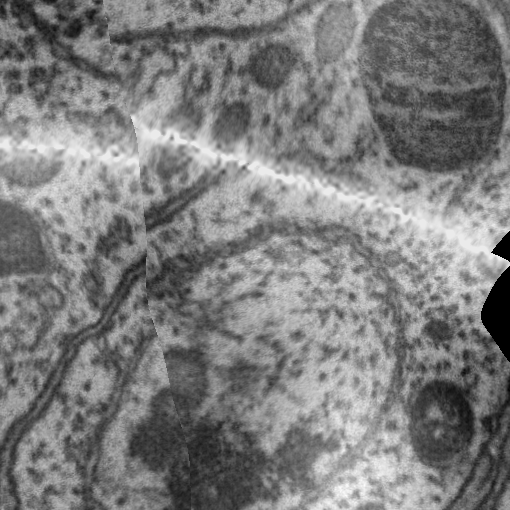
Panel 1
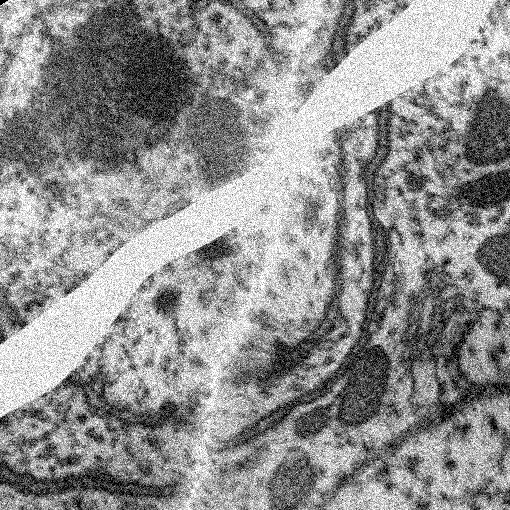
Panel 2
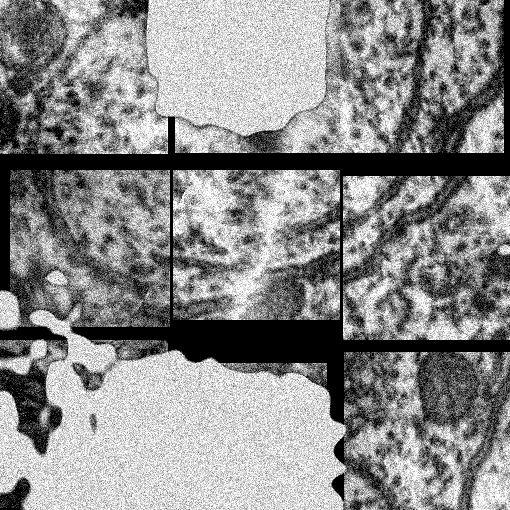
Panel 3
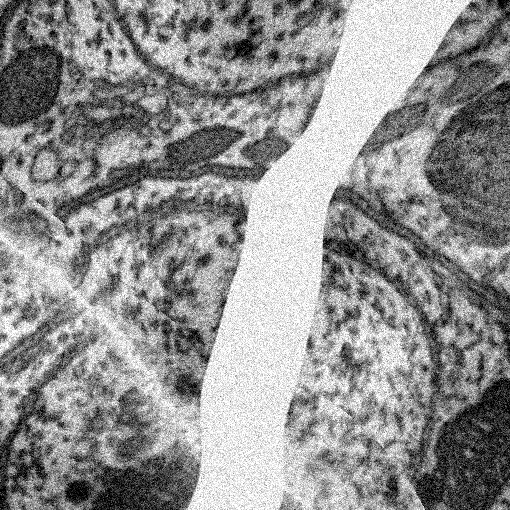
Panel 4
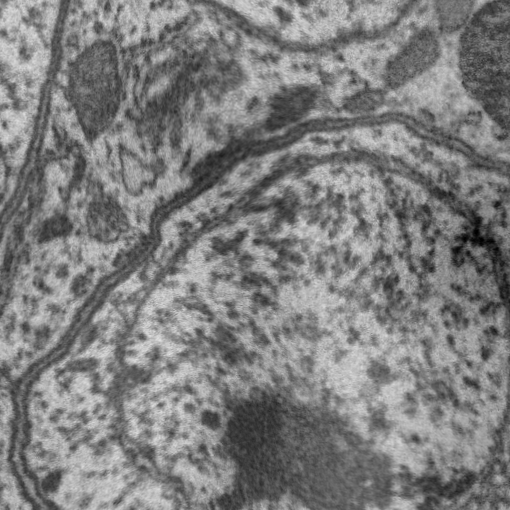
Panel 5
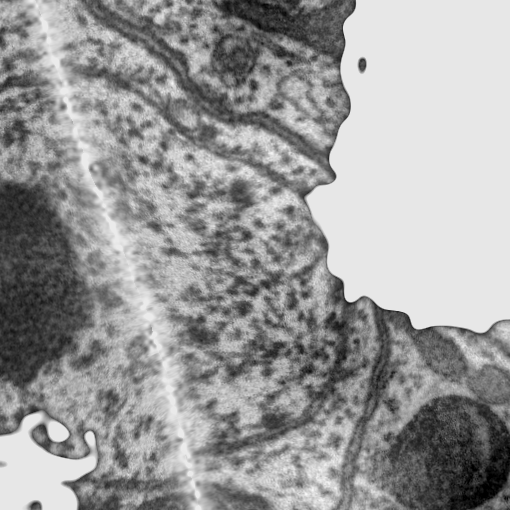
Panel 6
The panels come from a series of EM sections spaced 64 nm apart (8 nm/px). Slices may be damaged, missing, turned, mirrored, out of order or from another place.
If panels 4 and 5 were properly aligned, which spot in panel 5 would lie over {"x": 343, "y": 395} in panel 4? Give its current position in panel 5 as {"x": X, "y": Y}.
{"x": 398, "y": 327}

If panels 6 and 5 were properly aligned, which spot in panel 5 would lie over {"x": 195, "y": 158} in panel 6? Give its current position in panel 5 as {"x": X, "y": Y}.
{"x": 182, "y": 266}

